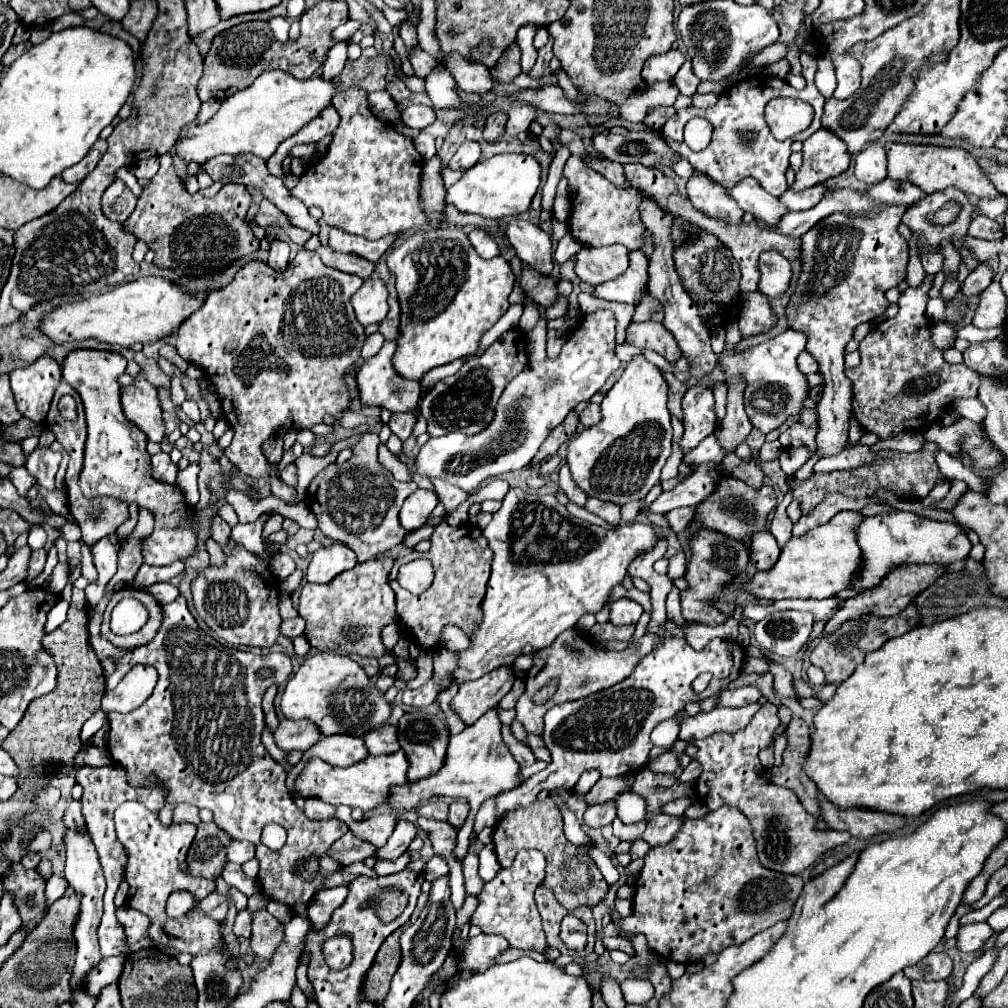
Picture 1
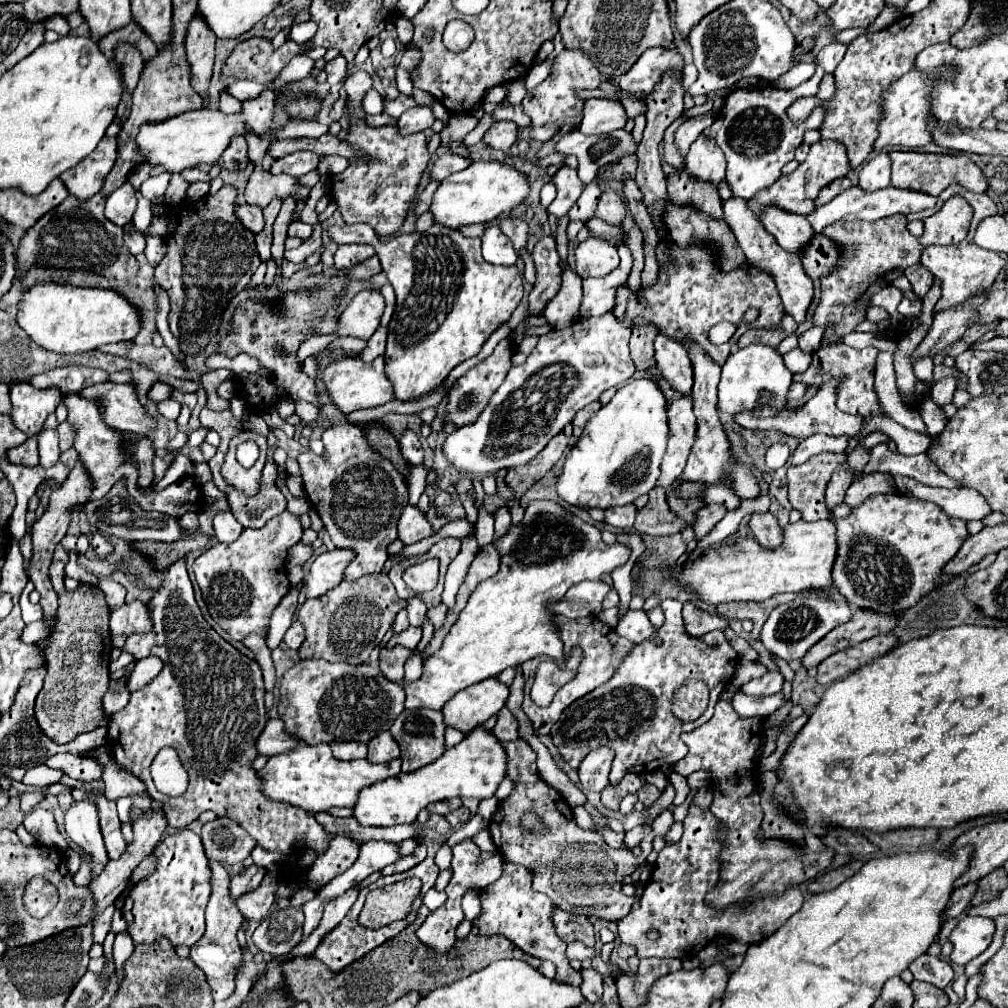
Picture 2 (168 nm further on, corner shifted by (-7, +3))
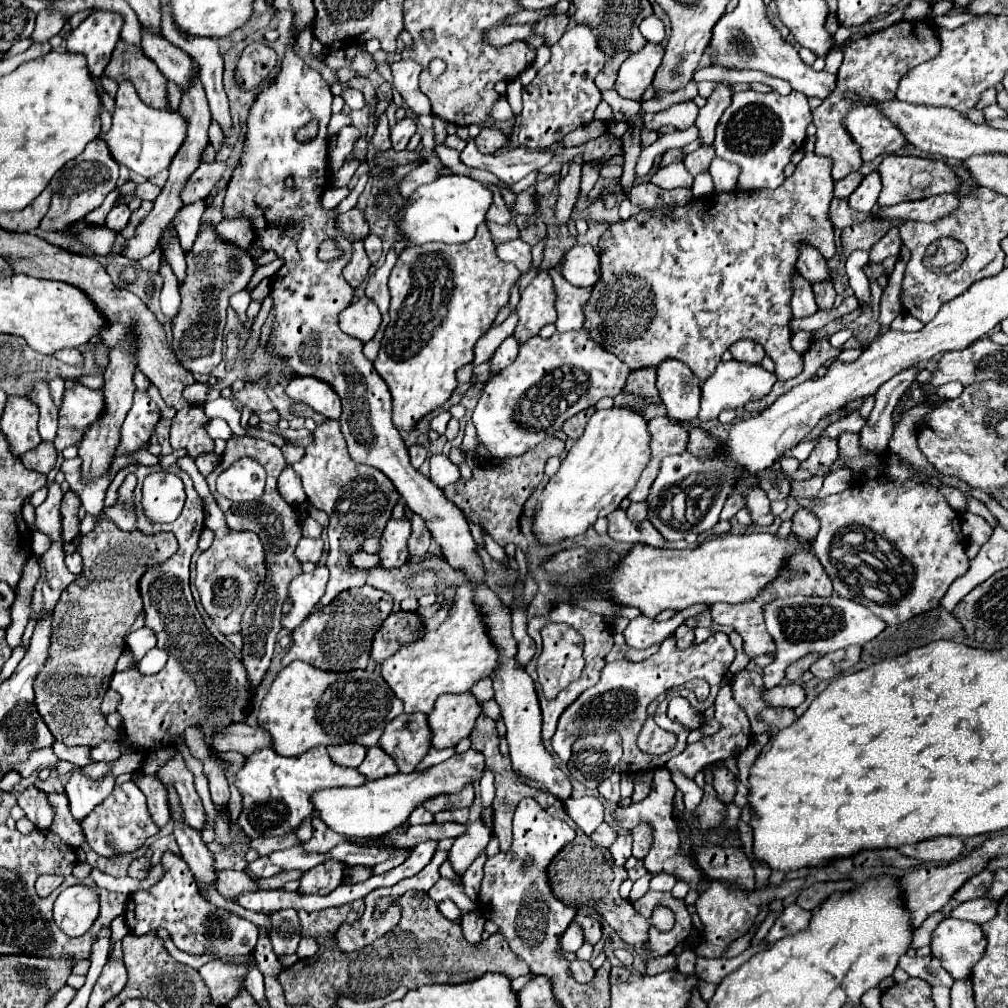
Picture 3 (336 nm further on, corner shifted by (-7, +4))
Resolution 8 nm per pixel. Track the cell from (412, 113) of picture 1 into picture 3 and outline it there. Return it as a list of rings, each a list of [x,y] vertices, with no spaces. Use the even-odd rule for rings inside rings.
[[[405,117],[405,119],[397,121],[397,125],[391,129],[391,143],[393,143],[393,149],[395,149],[395,151],[403,151],[415,131],[417,131],[415,119]]]

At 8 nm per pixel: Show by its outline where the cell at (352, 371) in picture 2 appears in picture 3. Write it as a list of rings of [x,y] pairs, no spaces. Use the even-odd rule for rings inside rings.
[[[297,377],[289,383],[287,395],[291,399],[305,401],[313,411],[329,417],[339,419],[341,415],[341,399],[335,395],[335,389],[329,383],[313,377]]]

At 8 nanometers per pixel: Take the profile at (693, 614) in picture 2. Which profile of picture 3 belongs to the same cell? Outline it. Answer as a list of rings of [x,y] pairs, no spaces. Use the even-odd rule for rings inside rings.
[[[685,623],[683,625],[679,625],[677,629],[675,629],[675,637],[677,637],[677,647],[689,647],[691,643],[693,643],[693,639],[695,639],[695,633],[693,633],[695,629],[691,629],[691,627],[687,627]]]

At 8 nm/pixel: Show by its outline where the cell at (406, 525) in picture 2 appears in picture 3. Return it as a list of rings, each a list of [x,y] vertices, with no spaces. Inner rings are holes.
[[[391,519],[381,535],[381,565],[383,567],[401,567],[409,561],[407,551],[407,539],[411,535],[411,523],[409,519]]]

